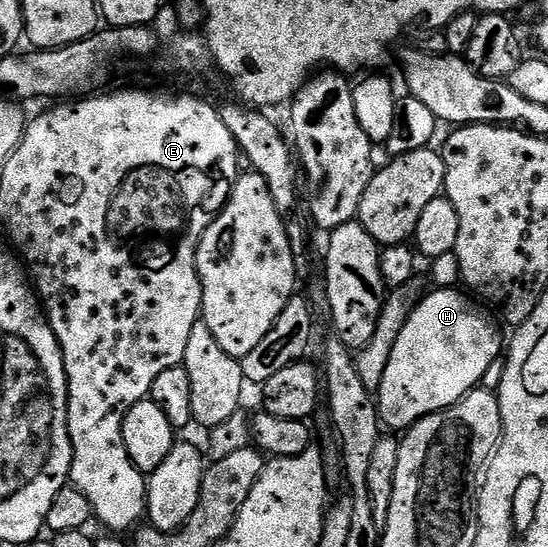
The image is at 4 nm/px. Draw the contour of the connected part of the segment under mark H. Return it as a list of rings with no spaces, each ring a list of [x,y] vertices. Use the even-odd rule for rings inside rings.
[[[440,288],[423,296],[411,310],[408,322],[404,322],[404,330],[400,330],[400,338],[396,338],[396,346],[392,346],[392,358],[388,358],[388,370],[384,370],[384,382],[380,382],[376,393],[378,418],[387,429],[405,430],[416,421],[460,402],[460,398],[481,385],[484,370],[503,355],[504,336],[502,340],[494,325],[495,317],[485,307],[477,306],[482,307],[465,291]]]

